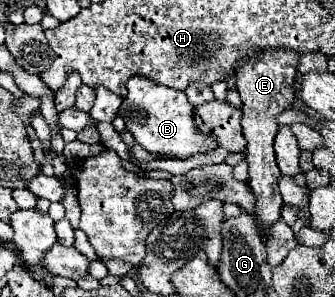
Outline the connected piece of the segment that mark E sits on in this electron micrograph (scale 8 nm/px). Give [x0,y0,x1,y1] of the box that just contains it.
[236,49,300,241]

